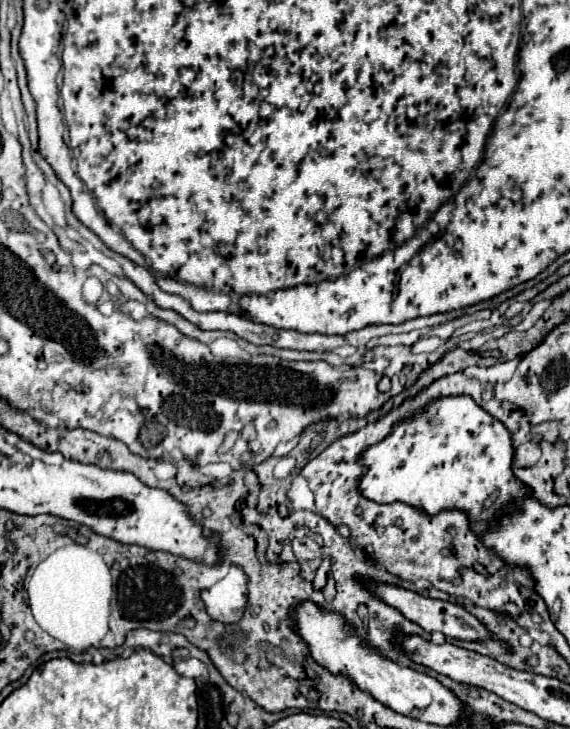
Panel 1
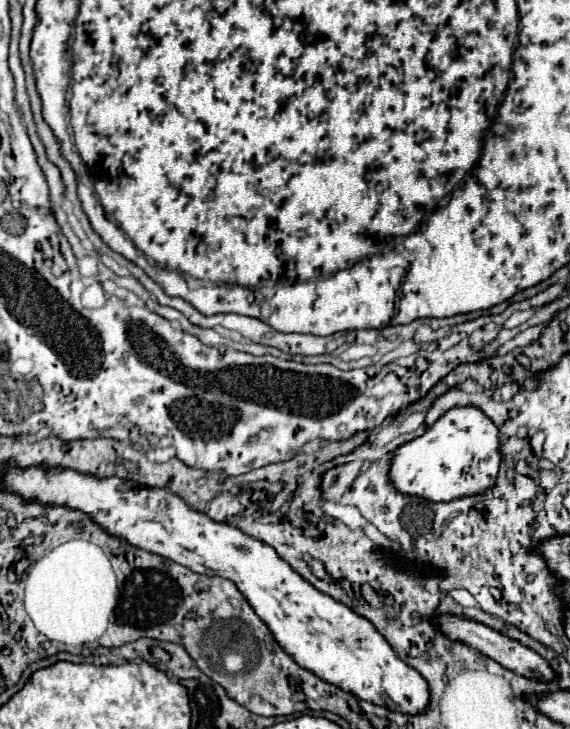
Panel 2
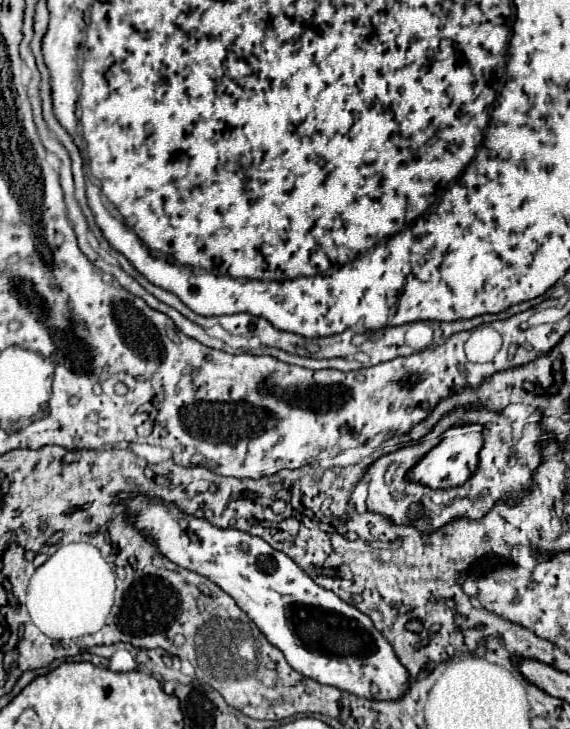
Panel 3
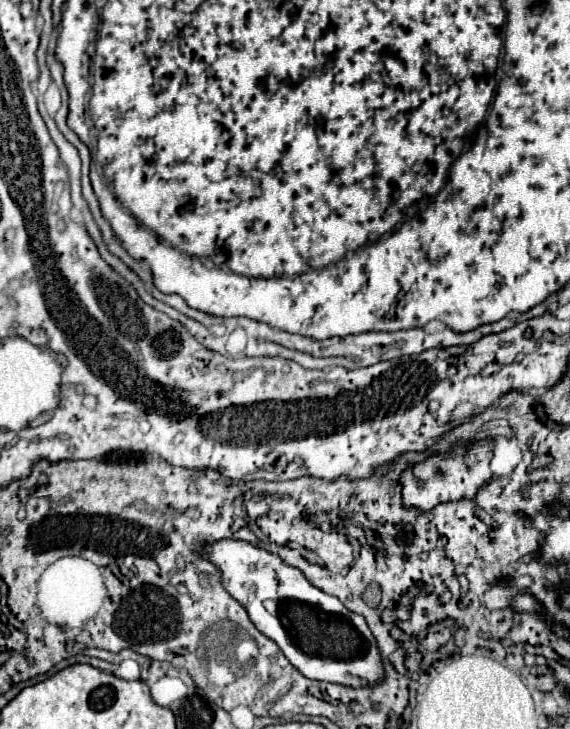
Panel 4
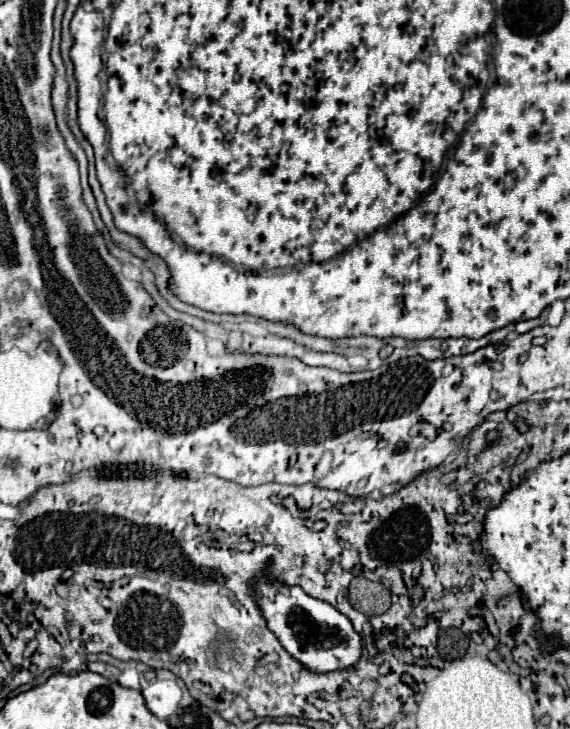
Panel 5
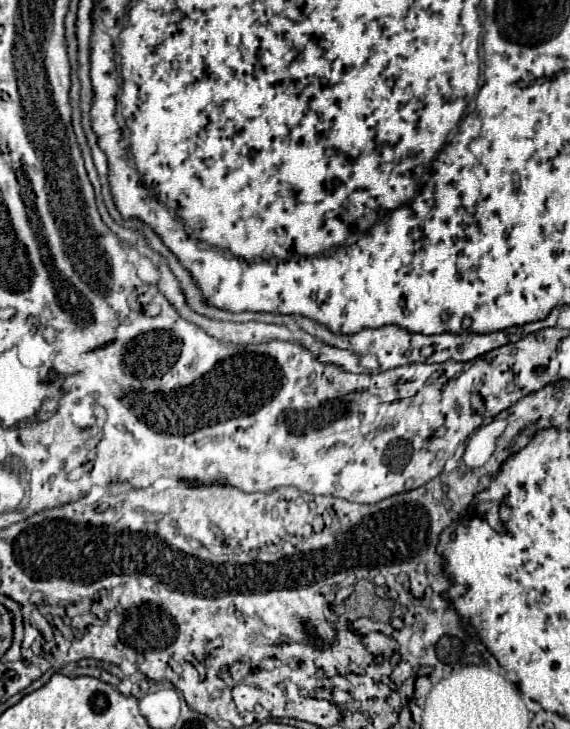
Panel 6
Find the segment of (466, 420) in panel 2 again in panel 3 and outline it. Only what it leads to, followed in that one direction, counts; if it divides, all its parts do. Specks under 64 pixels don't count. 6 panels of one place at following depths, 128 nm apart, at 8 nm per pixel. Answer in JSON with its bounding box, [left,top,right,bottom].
[408,424,482,488]

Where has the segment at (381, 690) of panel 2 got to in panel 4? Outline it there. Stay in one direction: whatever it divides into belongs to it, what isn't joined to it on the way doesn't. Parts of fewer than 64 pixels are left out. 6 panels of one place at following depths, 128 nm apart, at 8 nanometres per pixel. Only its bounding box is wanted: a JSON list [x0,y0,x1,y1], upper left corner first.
[204,540,382,688]

